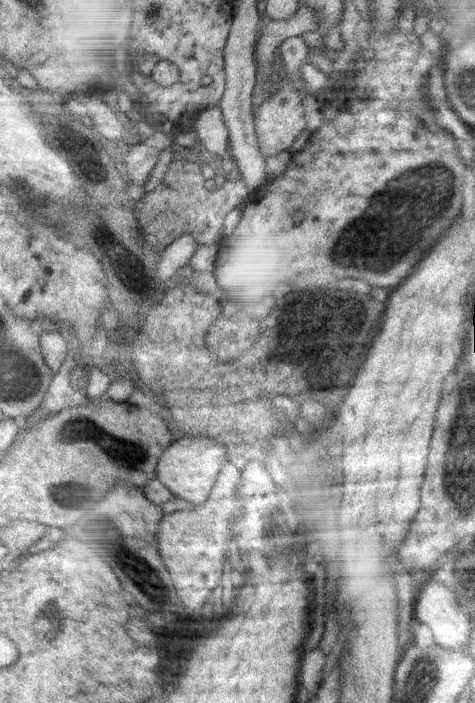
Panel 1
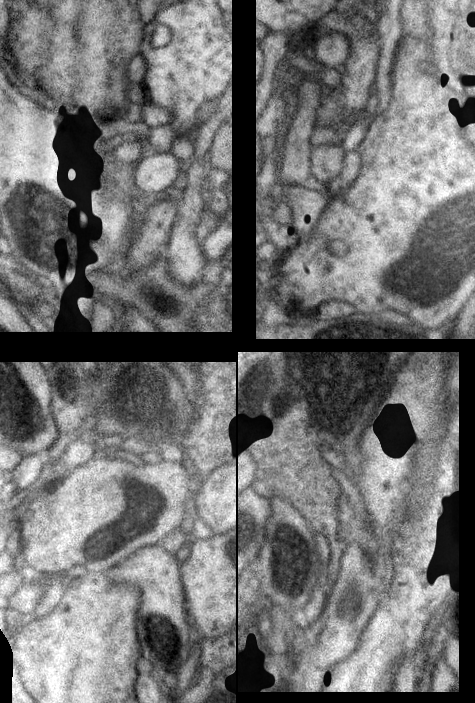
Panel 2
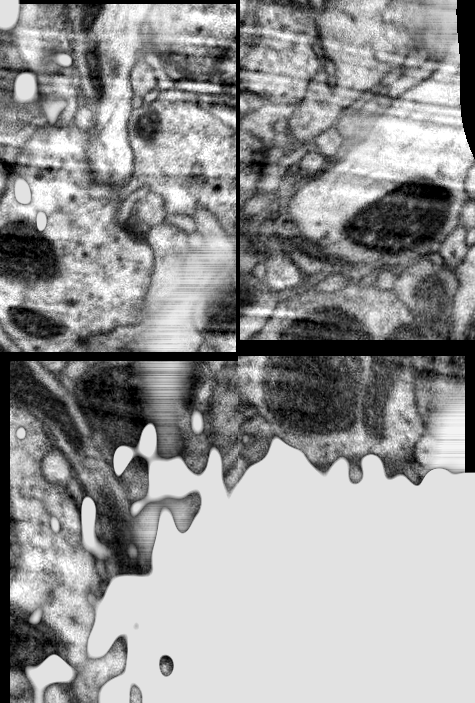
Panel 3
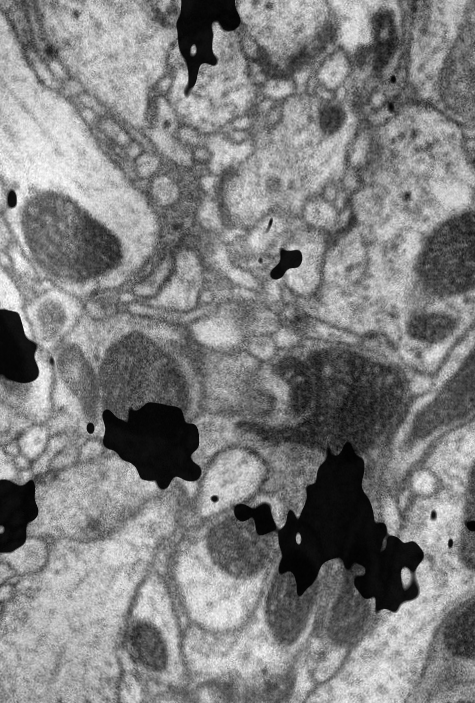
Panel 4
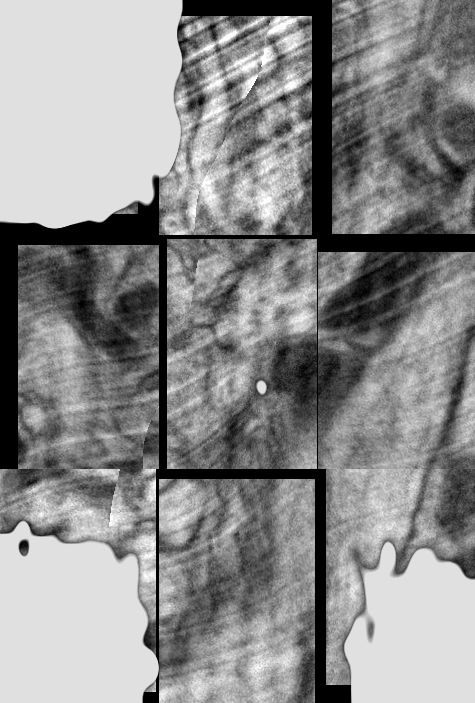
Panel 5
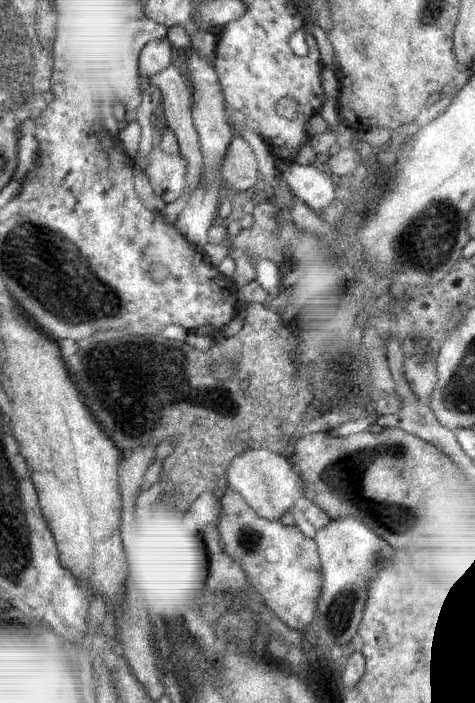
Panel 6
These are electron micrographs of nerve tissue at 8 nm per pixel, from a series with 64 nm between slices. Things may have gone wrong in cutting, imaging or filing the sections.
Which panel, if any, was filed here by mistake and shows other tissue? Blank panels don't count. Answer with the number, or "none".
none

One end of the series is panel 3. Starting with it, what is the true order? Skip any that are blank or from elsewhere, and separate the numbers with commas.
3, 4, 2, 6, 1, 5

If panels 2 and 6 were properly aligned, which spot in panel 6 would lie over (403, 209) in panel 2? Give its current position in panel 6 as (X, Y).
(93, 232)

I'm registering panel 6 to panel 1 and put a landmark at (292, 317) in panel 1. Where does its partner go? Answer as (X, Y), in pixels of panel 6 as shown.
(166, 362)

